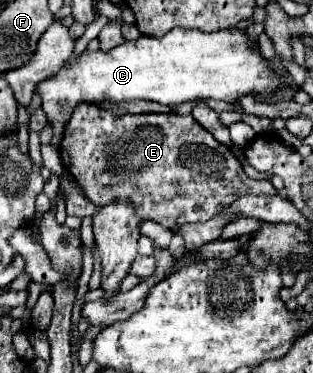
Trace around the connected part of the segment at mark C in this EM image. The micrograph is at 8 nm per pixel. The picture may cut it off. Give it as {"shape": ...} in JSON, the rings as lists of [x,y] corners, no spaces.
{"shape":[[[174,27],[162,39],[140,37],[126,41],[108,53],[84,51],[74,59],[70,67],[62,69],[56,77],[50,77],[38,85],[42,97],[42,109],[54,127],[52,145],[58,147],[62,131],[78,103],[100,101],[130,101],[148,99],[162,105],[178,105],[198,99],[220,99],[226,103],[238,103],[246,95],[260,95],[268,99],[280,87],[278,73],[262,57],[258,43],[250,39],[246,29],[228,27],[204,33],[200,29]]]}

